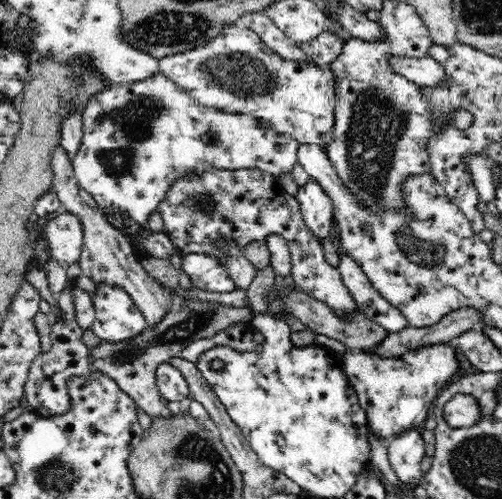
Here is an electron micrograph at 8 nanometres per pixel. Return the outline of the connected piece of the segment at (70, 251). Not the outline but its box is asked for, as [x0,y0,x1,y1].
[44,212,84,267]

